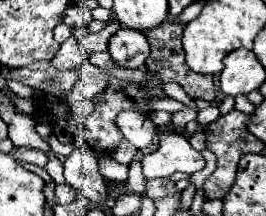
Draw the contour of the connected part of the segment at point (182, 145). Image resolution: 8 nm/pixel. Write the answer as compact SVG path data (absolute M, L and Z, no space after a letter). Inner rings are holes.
M162 132L162 136L168 138L160 142L160 150L142 160L142 172L146 178L166 178L176 172L191 175L204 168L205 159L188 140L182 140L180 134L172 132Z

